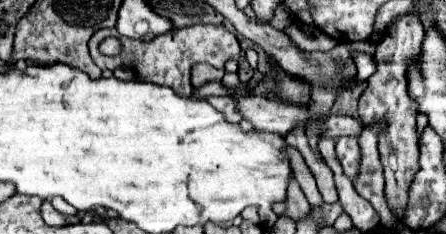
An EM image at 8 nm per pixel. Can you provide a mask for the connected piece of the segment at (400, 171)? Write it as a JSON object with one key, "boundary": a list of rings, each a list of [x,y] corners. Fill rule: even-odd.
{"boundary":[[[402,16],[396,18],[382,42],[376,48],[376,62],[378,70],[368,78],[368,86],[362,92],[358,100],[358,114],[364,124],[372,124],[380,118],[388,120],[388,130],[380,136],[378,150],[380,150],[380,162],[384,166],[384,178],[386,178],[386,200],[390,210],[396,214],[396,218],[402,218],[406,198],[408,198],[408,184],[412,182],[416,170],[418,170],[418,134],[416,134],[416,104],[412,104],[412,96],[408,96],[408,60],[420,52],[420,40],[424,40],[424,28],[420,18],[416,16]],[[374,80],[376,86],[374,86]]]}

